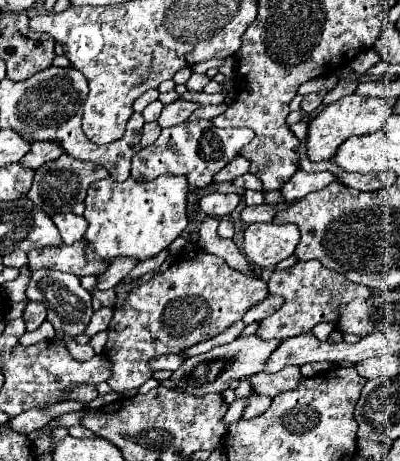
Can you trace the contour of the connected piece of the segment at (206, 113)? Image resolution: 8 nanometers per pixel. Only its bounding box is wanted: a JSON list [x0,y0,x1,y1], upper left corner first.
[188,102,228,121]

